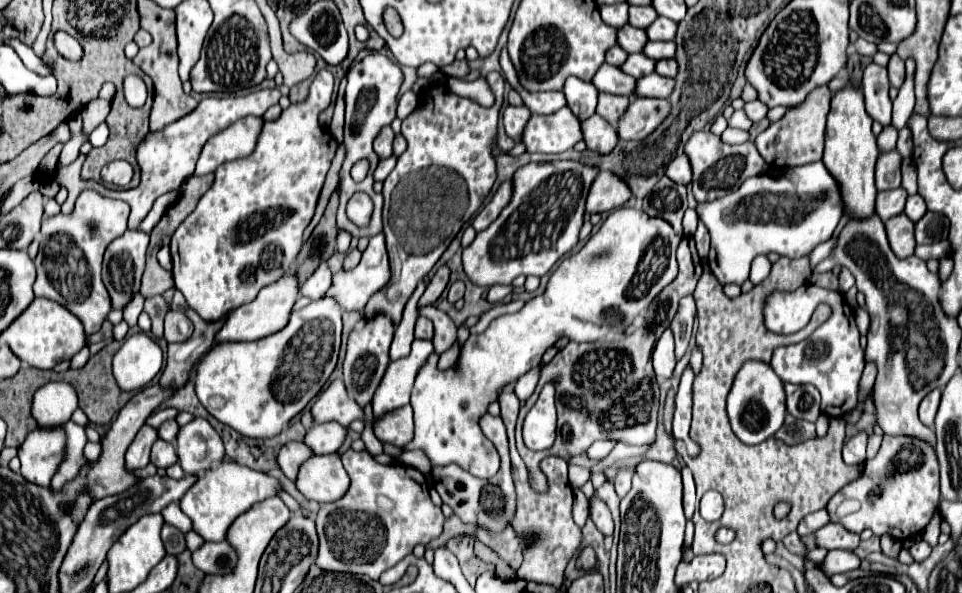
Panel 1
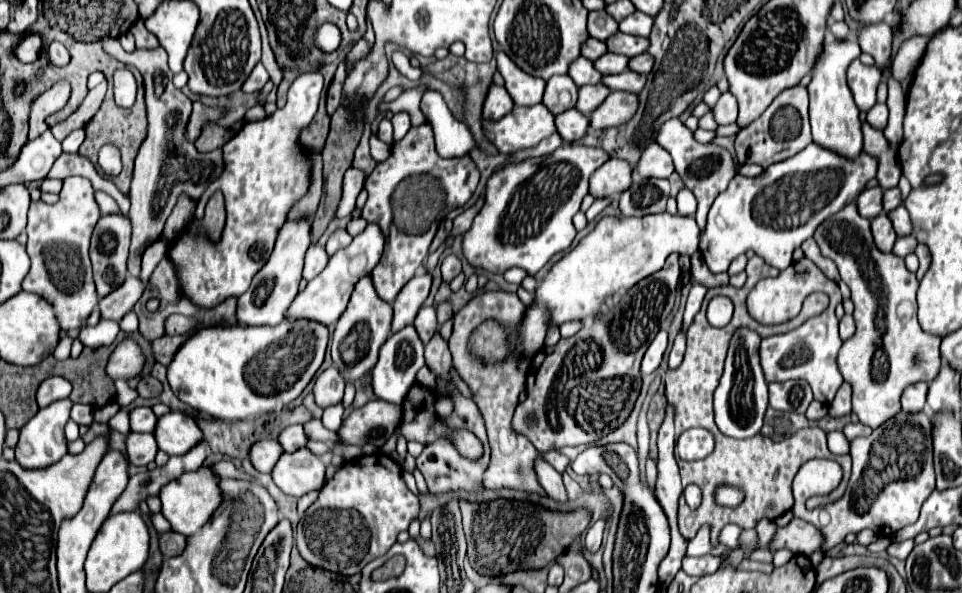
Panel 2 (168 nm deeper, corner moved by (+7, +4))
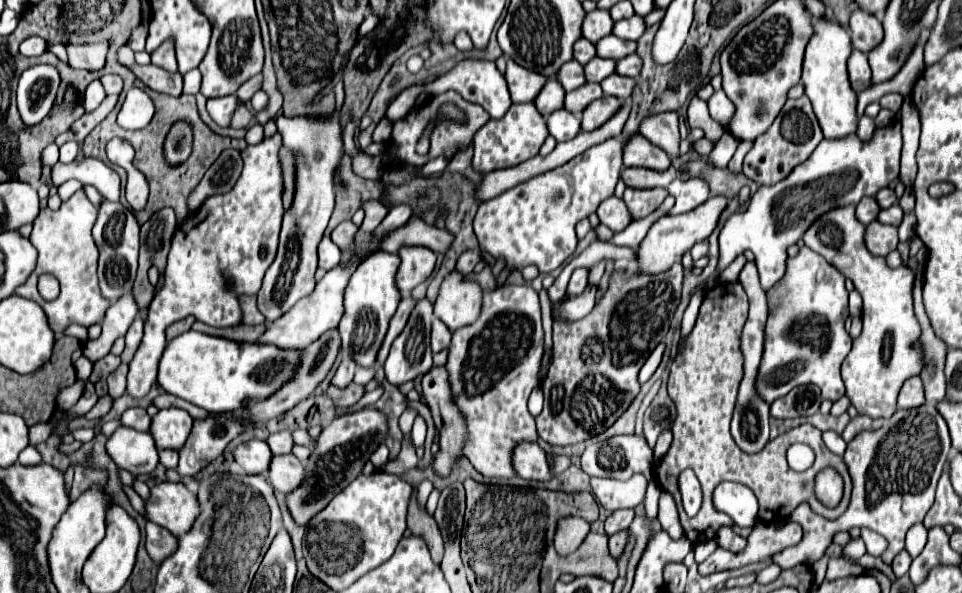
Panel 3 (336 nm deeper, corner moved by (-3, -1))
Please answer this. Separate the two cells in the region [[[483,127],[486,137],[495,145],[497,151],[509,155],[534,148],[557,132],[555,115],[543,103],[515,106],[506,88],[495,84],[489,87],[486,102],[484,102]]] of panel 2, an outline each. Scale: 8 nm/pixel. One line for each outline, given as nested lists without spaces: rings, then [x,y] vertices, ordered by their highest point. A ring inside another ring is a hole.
[[[492,84],[489,87],[486,102],[484,102],[483,108],[483,120],[490,120],[496,122],[496,120],[503,119],[504,115],[512,111],[515,103],[512,102],[506,88]]]
[[[543,103],[531,106],[514,106],[512,111],[504,115],[503,119],[496,120],[496,122],[483,120],[483,127],[486,137],[495,145],[497,151],[509,155],[534,148],[557,132],[555,115]]]

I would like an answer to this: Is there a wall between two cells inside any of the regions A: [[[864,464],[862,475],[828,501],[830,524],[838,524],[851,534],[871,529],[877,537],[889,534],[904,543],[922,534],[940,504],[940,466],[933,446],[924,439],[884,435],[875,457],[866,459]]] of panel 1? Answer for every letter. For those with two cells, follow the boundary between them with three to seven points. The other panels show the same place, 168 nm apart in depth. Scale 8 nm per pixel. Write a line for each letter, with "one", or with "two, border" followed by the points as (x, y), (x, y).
A: one

